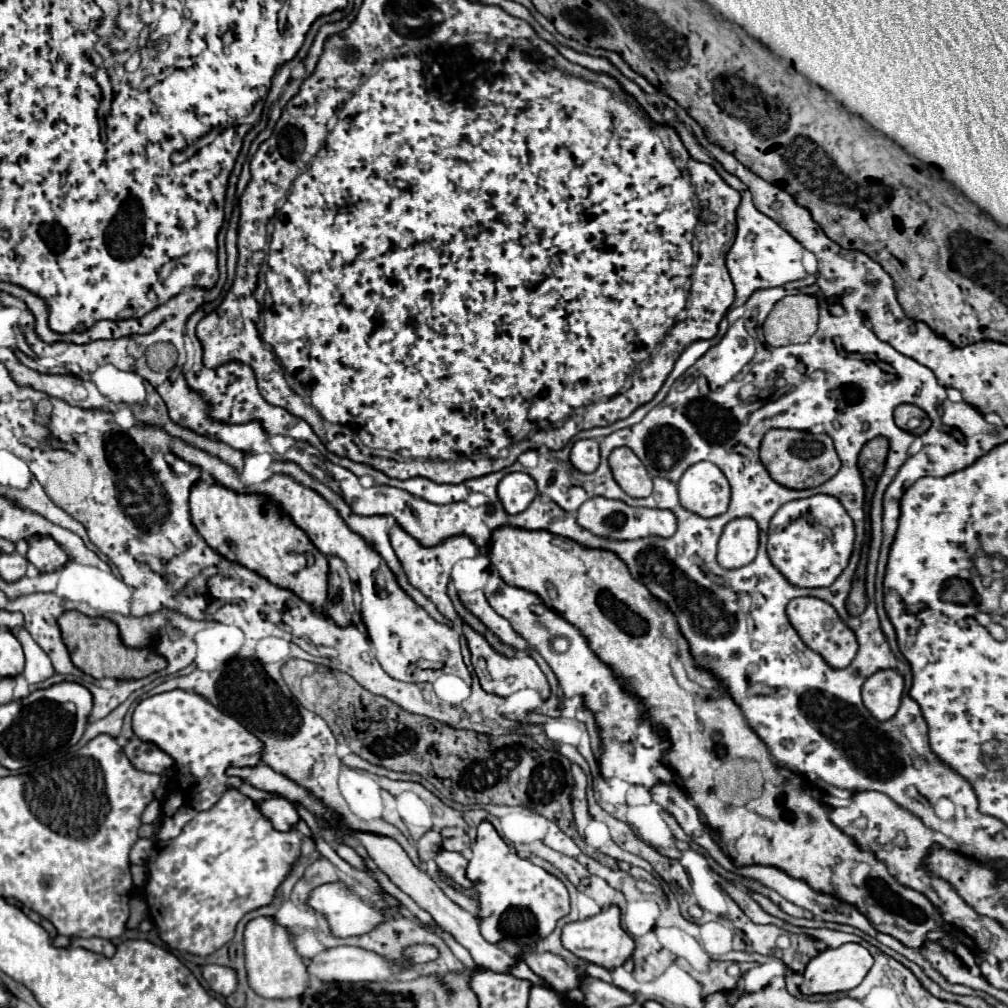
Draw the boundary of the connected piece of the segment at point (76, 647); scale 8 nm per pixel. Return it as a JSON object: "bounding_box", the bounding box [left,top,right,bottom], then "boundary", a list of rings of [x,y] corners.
{"bounding_box":[59,611,167,679],"boundary":[[[65,611],[59,617],[59,627],[65,645],[71,651],[71,661],[75,667],[79,667],[83,673],[103,679],[103,677],[113,677],[113,679],[143,679],[155,671],[161,671],[167,667],[165,657],[157,655],[151,647],[143,649],[131,649],[121,643],[119,629],[111,619],[105,617],[87,617],[79,611]]]}

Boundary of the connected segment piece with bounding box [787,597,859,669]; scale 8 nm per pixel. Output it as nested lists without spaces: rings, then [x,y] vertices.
[[[797,597],[791,599],[787,605],[787,615],[791,625],[795,627],[795,631],[799,633],[799,637],[805,641],[805,645],[817,653],[823,655],[823,659],[831,665],[831,667],[847,667],[853,657],[857,655],[857,637],[855,633],[845,625],[845,621],[837,615],[837,611],[825,603],[823,599],[817,597]]]

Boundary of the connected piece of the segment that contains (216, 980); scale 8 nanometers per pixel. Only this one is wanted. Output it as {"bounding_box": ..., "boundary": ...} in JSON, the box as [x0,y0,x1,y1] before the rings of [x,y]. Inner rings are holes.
{"bounding_box":[203,965,237,997],"boundary":[[[205,965],[203,967],[203,977],[215,993],[221,993],[225,997],[231,995],[237,989],[237,973],[231,967]]]}

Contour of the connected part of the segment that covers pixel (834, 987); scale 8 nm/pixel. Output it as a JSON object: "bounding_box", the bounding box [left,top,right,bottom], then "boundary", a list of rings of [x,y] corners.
{"bounding_box":[801,943,873,995],"boundary":[[[845,943],[835,949],[823,949],[817,957],[813,957],[803,973],[805,983],[801,985],[803,995],[827,995],[827,993],[837,993],[837,991],[849,991],[857,987],[867,971],[873,965],[871,953],[859,945],[859,943]]]}

